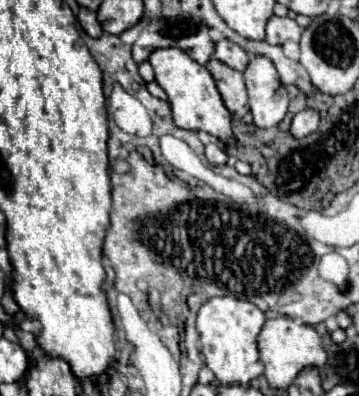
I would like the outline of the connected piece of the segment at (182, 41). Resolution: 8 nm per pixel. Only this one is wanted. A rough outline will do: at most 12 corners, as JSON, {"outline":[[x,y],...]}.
{"outline":[[180,18],[150,22],[132,46],[136,64],[176,46],[198,64],[214,54],[208,26]]}

